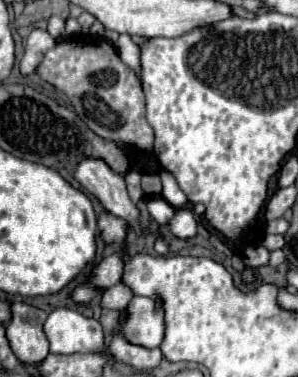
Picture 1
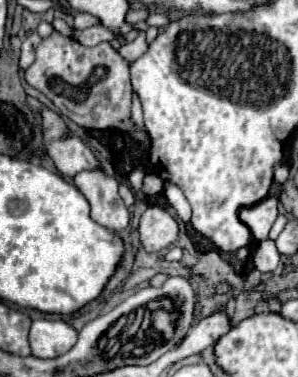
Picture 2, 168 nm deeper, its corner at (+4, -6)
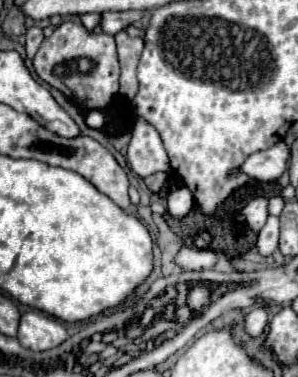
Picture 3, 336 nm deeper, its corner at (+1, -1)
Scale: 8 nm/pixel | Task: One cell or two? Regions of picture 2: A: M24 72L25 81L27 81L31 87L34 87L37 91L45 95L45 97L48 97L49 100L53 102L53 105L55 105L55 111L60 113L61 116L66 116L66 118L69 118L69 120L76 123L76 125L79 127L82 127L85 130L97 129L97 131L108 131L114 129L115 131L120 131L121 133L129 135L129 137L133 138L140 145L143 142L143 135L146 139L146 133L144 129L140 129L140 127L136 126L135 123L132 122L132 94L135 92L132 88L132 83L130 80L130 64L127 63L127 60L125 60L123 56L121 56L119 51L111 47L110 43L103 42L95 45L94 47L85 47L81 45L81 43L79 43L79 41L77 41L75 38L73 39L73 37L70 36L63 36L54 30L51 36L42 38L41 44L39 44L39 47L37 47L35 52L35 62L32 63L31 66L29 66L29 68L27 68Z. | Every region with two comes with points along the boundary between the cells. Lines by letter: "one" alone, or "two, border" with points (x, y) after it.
A: one

